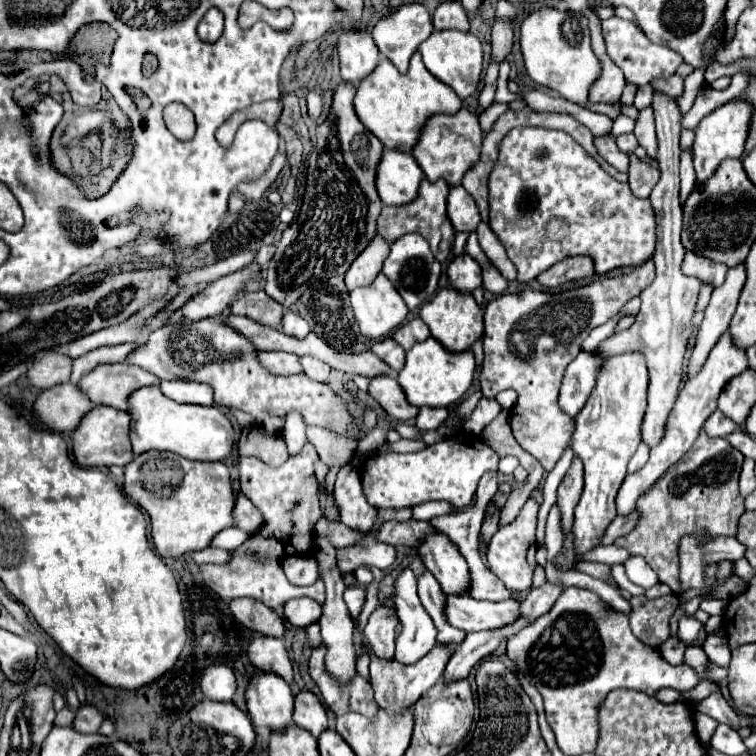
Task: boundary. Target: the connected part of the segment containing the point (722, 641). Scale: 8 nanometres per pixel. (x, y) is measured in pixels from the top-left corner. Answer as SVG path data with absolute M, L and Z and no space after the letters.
M725 632L711 634L711 636L705 640L703 650L705 650L705 654L709 656L709 660L711 660L713 664L723 666L723 668L729 666L731 650L729 650L729 646L727 646L727 636L725 636Z

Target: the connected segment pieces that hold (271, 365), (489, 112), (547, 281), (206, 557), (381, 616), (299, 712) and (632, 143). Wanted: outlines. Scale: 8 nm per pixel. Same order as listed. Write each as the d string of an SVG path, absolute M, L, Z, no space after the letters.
M259 352L259 360L273 374L291 376L291 374L301 374L303 372L303 366L301 366L297 354L289 354L289 352Z
M493 104L491 108L487 108L487 110L479 116L479 120L481 120L481 128L483 128L485 132L491 132L495 120L497 120L507 108L509 108L507 104Z
M565 258L563 262L557 262L543 274L539 274L539 284L547 288L555 288L579 278L593 276L595 270L591 270L591 258Z
M205 548L199 552L193 552L193 560L201 566L201 564L227 564L231 562L231 554L229 550L221 550L221 548Z
M377 606L373 614L369 616L369 622L365 626L365 636L369 638L375 656L379 658L393 658L395 652L395 626L399 624L399 618L393 608Z
M305 690L295 696L293 722L297 726L301 726L303 730L311 732L315 738L319 738L319 734L329 728L327 712L325 712L321 700L313 692L305 692Z
M633 133L620 135L616 138L618 148L625 152L631 153L638 147L638 140Z

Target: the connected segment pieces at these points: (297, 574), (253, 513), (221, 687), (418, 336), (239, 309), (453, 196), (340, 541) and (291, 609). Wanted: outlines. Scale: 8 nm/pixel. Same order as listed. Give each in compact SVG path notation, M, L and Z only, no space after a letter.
M285 558L285 574L291 584L309 586L317 580L317 560L311 558Z
M243 494L237 498L237 506L235 506L235 520L237 520L237 528L253 534L261 528L263 524L263 514L259 512L259 508L245 498Z
M211 664L203 668L199 684L203 694L217 702L229 702L235 694L235 674L225 664Z
M415 318L415 320L403 324L401 328L397 328L397 330L393 332L395 342L399 342L399 344L403 346L403 350L411 350L413 344L423 342L423 340L427 340L429 336L431 336L431 334L429 334L429 330L427 330L427 324L425 324L421 318Z
M265 290L259 292L249 292L243 294L239 300L231 304L231 314L247 316L255 322L261 322L265 326L281 328L281 318L283 318L283 306L269 298Z
M463 186L451 188L447 198L447 214L457 232L473 232L481 222L475 200Z
M321 518L317 522L317 534L327 536L335 544L335 548L345 548L345 546L349 546L349 544L353 544L353 542L357 542L361 538L359 532L347 528L341 522L331 522L327 518Z
M293 598L285 604L285 616L297 628L309 626L321 618L321 604L311 598Z

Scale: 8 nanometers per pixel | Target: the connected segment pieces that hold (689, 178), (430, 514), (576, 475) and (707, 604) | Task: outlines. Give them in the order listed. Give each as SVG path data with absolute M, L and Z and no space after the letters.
M691 148L681 152L681 202L687 200L687 196L695 188L695 170L693 170L693 152Z
M425 502L413 508L413 518L417 520L431 520L435 516L443 516L443 514L451 514L453 506L449 502Z
M573 458L571 468L557 490L557 504L561 510L563 532L569 532L573 526L573 510L581 498L581 492L583 492L583 464L579 462L579 458Z
M703 600L699 608L709 616L723 616L723 612L727 610L727 600Z

